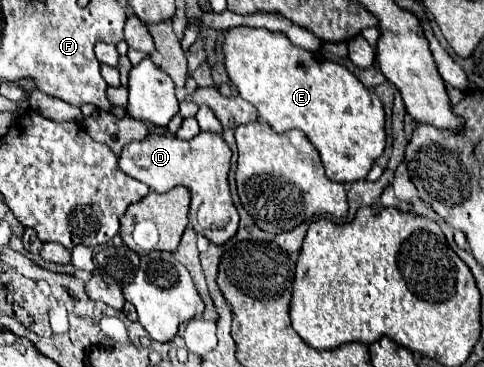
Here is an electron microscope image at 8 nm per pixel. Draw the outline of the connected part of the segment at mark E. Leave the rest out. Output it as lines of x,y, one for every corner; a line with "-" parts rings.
230,28
224,32
222,42
224,66
226,72
236,86
238,94
248,100
262,120
270,124
276,132
286,132
290,128
302,130
316,150
322,156
322,164
326,168
326,176
334,182
356,182
366,178
374,160
384,152
386,134
384,134
384,108
376,94
366,90
362,82
344,66
336,62
320,62
316,54
306,52
302,48
292,46
286,34
272,32
266,28

